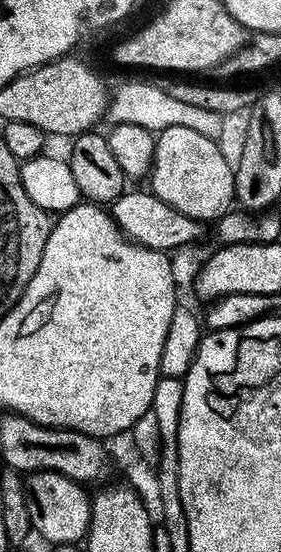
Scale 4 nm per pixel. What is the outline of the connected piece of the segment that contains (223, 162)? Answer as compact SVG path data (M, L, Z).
M168 127L155 140L153 168L148 174L149 192L199 223L214 223L235 204L235 166L222 154L219 142L189 127Z

